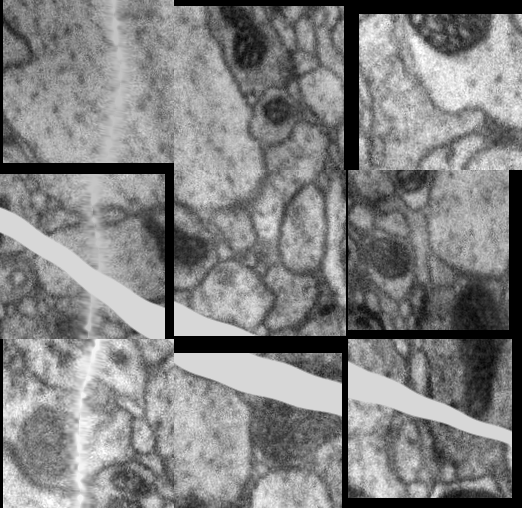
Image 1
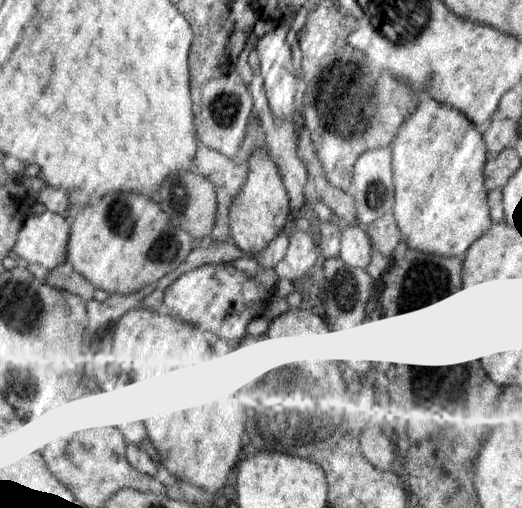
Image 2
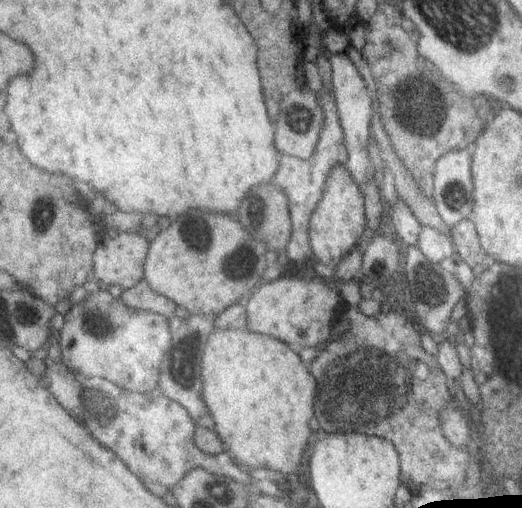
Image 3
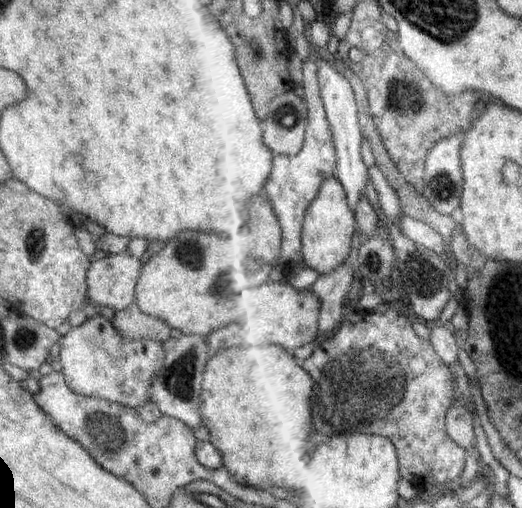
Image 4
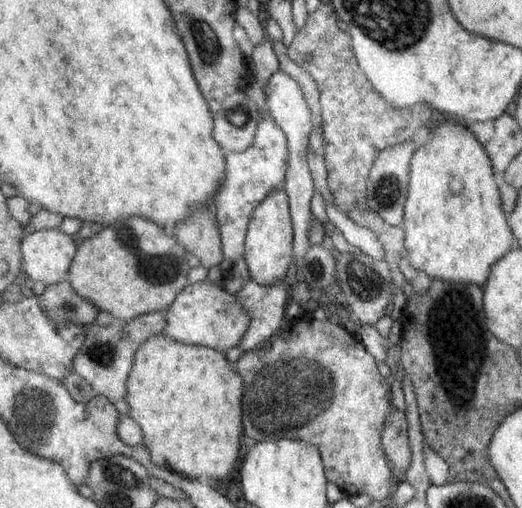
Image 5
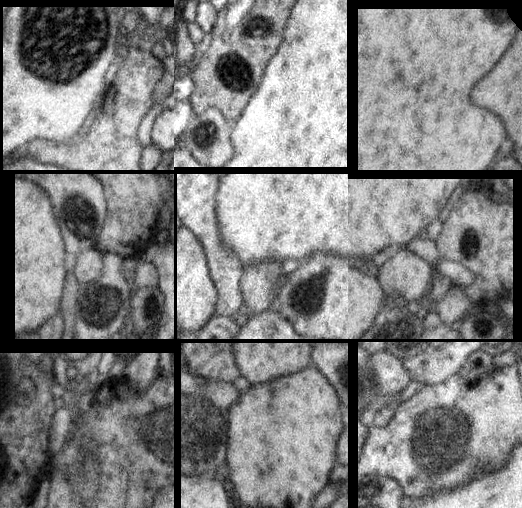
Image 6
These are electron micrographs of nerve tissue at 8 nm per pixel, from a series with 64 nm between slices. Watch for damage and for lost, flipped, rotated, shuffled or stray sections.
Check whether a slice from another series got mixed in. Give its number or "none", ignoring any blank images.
none

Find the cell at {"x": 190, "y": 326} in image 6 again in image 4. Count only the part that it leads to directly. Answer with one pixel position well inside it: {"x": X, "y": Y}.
{"x": 329, "y": 226}

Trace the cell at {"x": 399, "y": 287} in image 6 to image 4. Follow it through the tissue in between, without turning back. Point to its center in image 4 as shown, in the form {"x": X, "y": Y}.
{"x": 112, "y": 278}

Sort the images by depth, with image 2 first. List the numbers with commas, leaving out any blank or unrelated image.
2, 3, 4, 5, 1, 6

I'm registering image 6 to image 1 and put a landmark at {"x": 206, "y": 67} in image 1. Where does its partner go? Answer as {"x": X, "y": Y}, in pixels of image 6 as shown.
{"x": 279, "y": 86}

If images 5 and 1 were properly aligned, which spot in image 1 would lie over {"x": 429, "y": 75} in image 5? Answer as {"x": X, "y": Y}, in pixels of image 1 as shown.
{"x": 484, "y": 78}

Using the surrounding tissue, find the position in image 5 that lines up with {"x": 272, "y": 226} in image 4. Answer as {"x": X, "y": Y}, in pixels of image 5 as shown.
{"x": 213, "y": 222}

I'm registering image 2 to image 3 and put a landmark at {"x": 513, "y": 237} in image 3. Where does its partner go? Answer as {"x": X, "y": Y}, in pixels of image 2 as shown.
{"x": 430, "y": 233}

